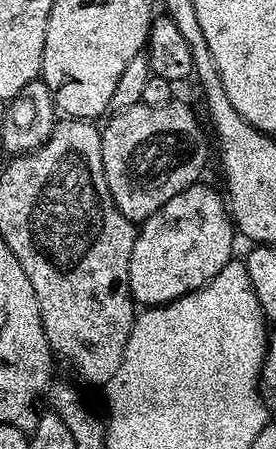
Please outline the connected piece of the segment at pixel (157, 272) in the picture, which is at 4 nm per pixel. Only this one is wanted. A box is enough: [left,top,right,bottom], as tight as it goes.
[129,184,237,307]

